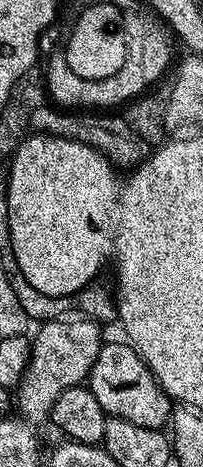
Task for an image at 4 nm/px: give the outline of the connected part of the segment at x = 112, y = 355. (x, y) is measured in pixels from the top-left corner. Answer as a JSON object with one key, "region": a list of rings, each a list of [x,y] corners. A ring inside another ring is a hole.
{"region":[[[102,342],[99,357],[95,357],[95,365],[89,370],[87,385],[91,393],[95,393],[95,401],[103,405],[106,416],[131,421],[131,425],[143,425],[143,429],[156,431],[162,430],[170,422],[174,404],[169,394],[157,384],[145,362],[128,342]]]}

